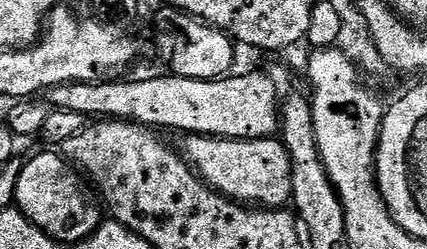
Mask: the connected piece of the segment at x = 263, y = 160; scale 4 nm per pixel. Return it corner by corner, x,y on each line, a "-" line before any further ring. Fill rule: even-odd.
188,135
182,154
197,175
214,191
245,205
284,209
292,198
292,162
279,138
215,139
209,135

